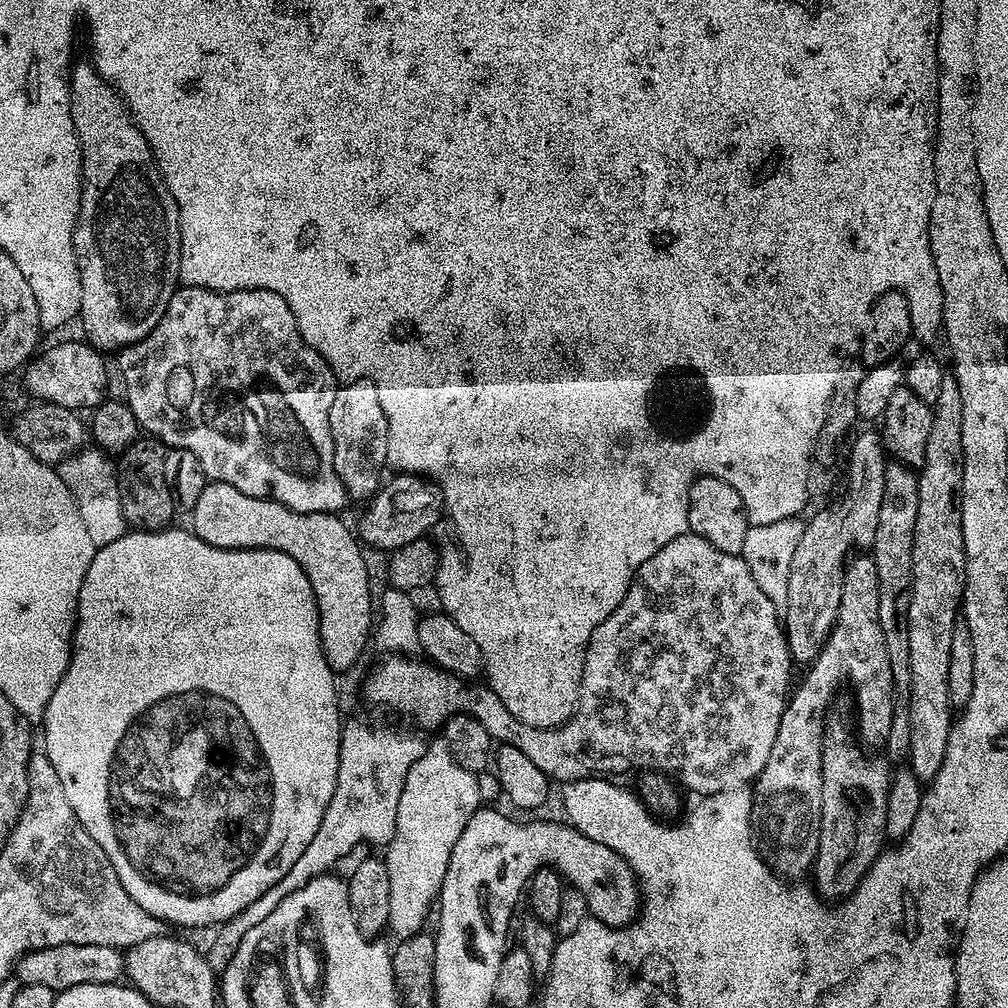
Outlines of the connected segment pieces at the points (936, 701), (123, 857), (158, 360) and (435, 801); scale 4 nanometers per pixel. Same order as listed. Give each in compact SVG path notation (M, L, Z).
M946 374L942 378L942 391L938 394L938 402L932 413L932 425L930 426L930 439L926 441L926 454L924 455L924 467L919 469L918 486L918 518L914 525L913 540L913 570L912 589L910 590L909 608L909 634L910 634L910 746L906 759L907 767L912 769L916 779L921 782L931 782L934 774L938 774L938 766L942 766L942 758L946 758L946 742L954 723L954 709L950 702L950 689L946 687L946 681L950 678L950 638L954 638L954 626L962 612L964 599L964 539L962 538L962 514L960 513L960 487L962 486L962 474L964 473L964 455L962 454L962 398L958 390L958 382L955 376Z
M169 526L161 532L141 532L139 530L125 531L122 538L110 542L106 546L97 548L94 558L90 562L90 570L86 570L86 578L82 582L82 590L78 594L78 606L76 607L76 629L72 635L72 661L68 663L66 674L62 682L54 690L50 702L44 711L42 727L44 727L44 744L42 750L50 758L54 765L54 771L62 782L62 790L66 790L66 802L74 810L78 822L106 850L106 858L114 862L114 870L118 870L118 878L122 886L126 886L126 894L146 910L154 918L158 918L165 925L181 924L184 928L208 928L225 924L234 914L246 910L250 902L262 898L270 886L274 886L288 873L290 866L302 858L302 850L310 846L310 838L318 834L318 826L322 826L322 814L326 814L326 806L330 806L330 798L334 798L334 786L338 778L338 754L340 753L340 704L336 701L336 680L331 666L326 662L326 654L322 650L322 638L320 637L320 611L314 598L314 590L310 586L310 578L290 558L290 554L282 554L273 548L219 548L210 546L210 542L202 542L187 527L176 528Z
M187 286L177 287L176 293L170 298L170 302L166 306L166 314L162 314L162 318L158 318L158 326L154 326L154 330L150 330L150 334L146 334L146 338L142 338L138 342L129 344L127 348L119 349L120 356L120 376L124 379L124 392L126 402L130 406L130 410L134 414L137 425L141 429L144 428L149 437L161 440L168 448L181 448L182 450L190 450L190 454L194 454L194 458L198 458L198 462L202 462L202 470L208 475L209 481L217 480L218 482L226 482L230 486L234 486L234 490L242 490L242 494L250 494L254 498L266 498L267 500L277 500L280 504L285 504L290 510L295 512L331 512L333 514L343 513L343 508L350 504L350 497L346 486L342 486L342 478L338 478L338 474L334 470L334 438L330 434L330 406L334 402L334 394L338 387L336 375L332 373L332 367L322 358L322 354L318 354L310 347L302 338L302 334L296 325L294 314L290 314L290 306L286 302L286 298L282 298L282 294L274 294L274 290L262 290L261 288L239 288L233 292L215 292L209 288L190 288Z
M429 743L422 758L410 766L402 794L398 798L398 822L394 838L386 845L386 863L390 874L390 914L388 928L400 928L401 937L412 936L425 927L428 911L437 903L440 887L446 878L446 866L454 842L466 822L481 807L477 773L467 772L450 754L447 744Z

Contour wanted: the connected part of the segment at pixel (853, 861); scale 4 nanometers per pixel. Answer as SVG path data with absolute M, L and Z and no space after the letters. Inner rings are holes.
M832 723L827 727L822 754L822 806L820 807L820 833L816 835L816 884L814 888L825 901L839 902L848 899L855 892L870 866L886 848L886 802L890 783L888 760L867 760L865 749L856 748L855 739L848 740L844 728Z

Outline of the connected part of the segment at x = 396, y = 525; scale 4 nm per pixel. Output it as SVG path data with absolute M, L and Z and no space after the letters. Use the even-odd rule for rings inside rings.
M396 474L393 477L389 484L388 481L381 483L376 495L367 501L368 509L360 516L358 536L369 549L395 550L415 540L425 539L428 531L436 523L439 525L445 515L444 496L431 480L411 474Z

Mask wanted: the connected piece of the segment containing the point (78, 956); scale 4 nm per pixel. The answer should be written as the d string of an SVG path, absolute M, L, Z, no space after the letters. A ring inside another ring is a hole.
M46 946L21 956L14 969L21 985L37 984L46 986L53 994L65 992L74 986L87 984L115 984L126 976L124 968L125 953L114 946Z

